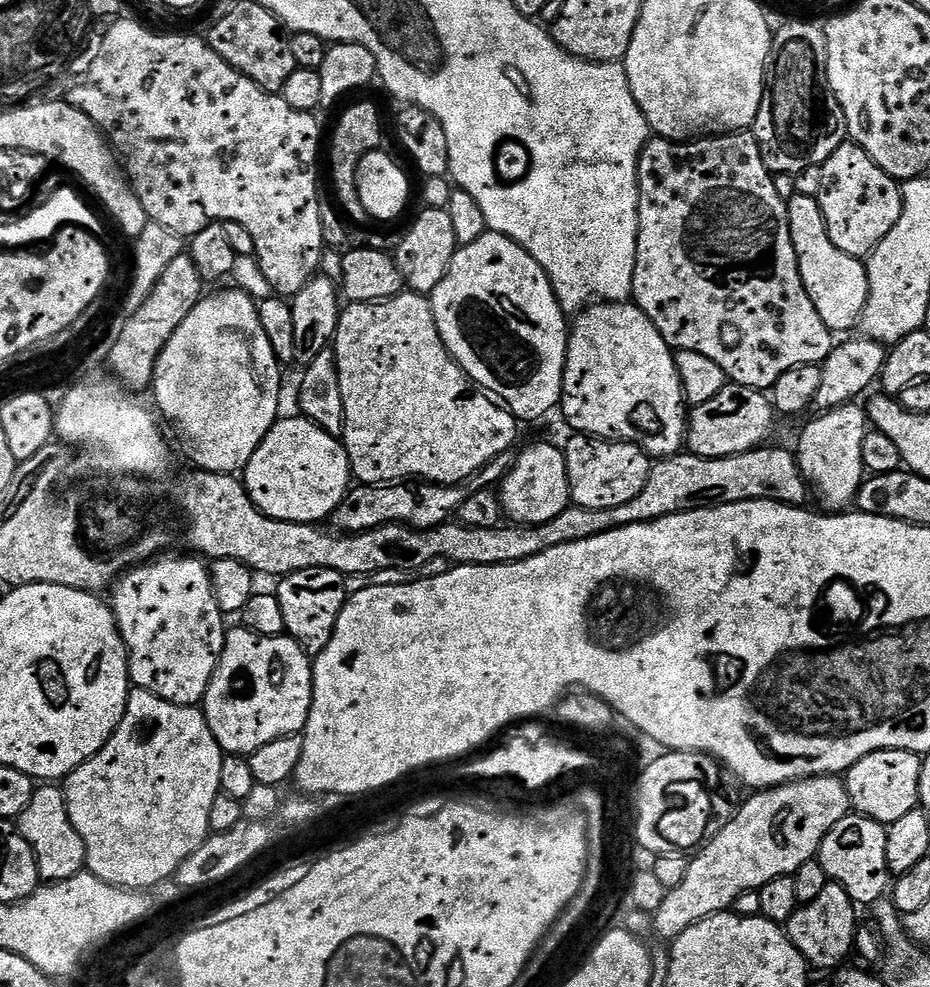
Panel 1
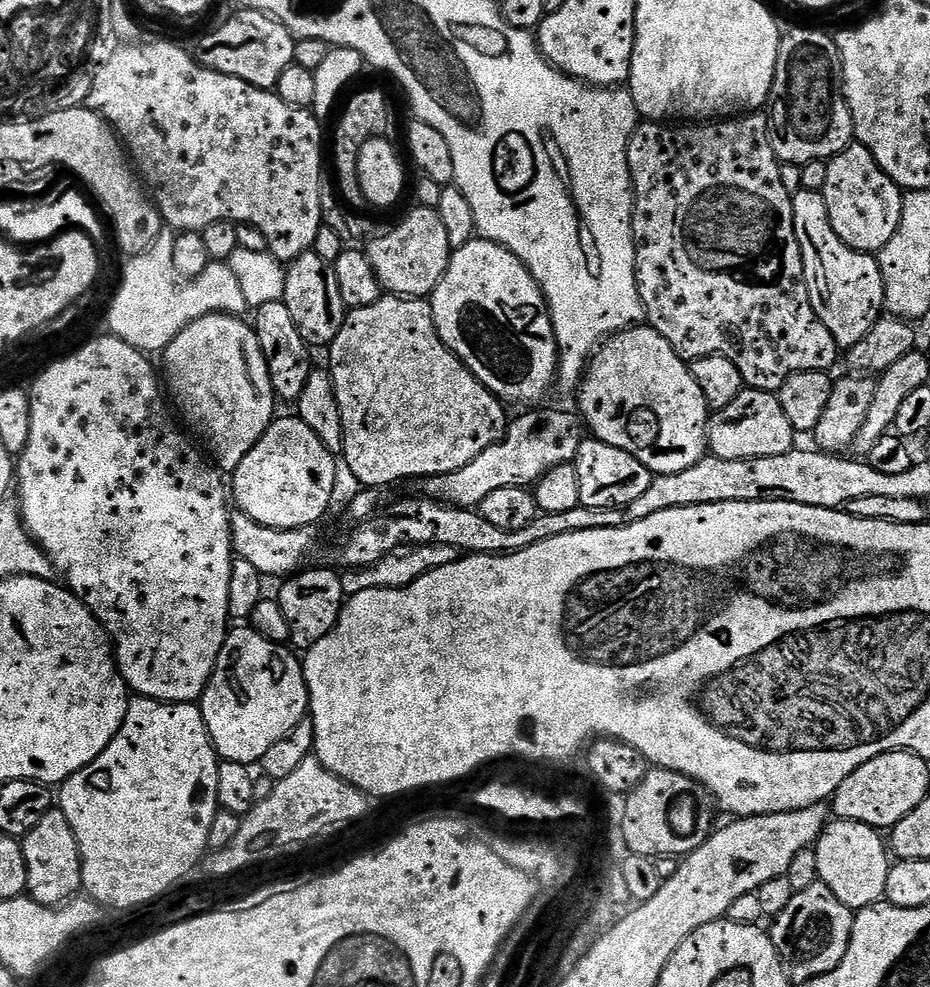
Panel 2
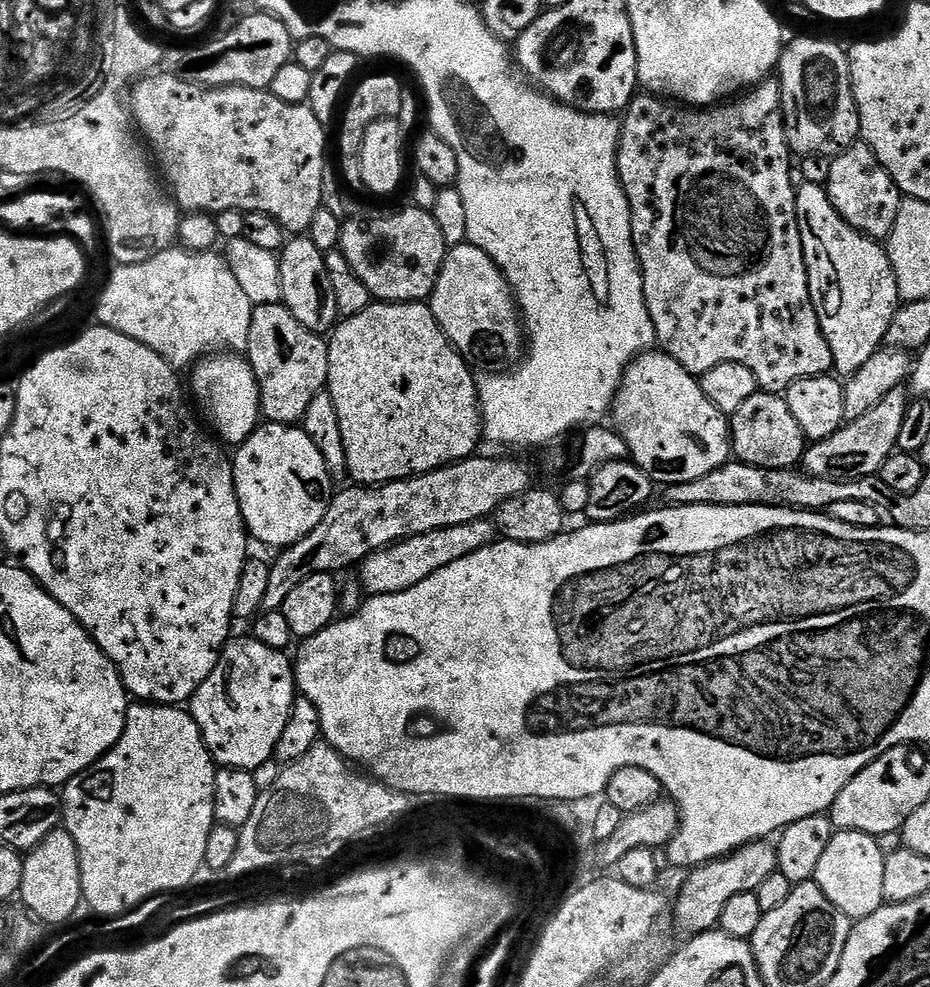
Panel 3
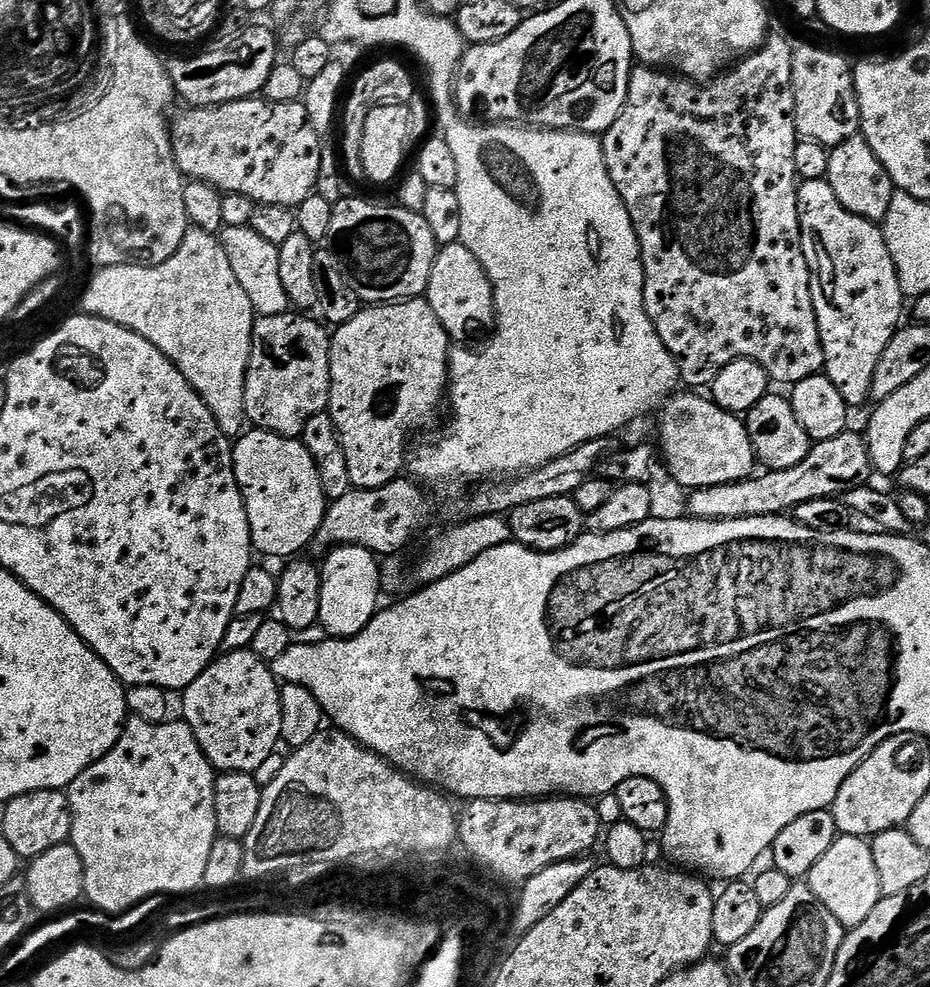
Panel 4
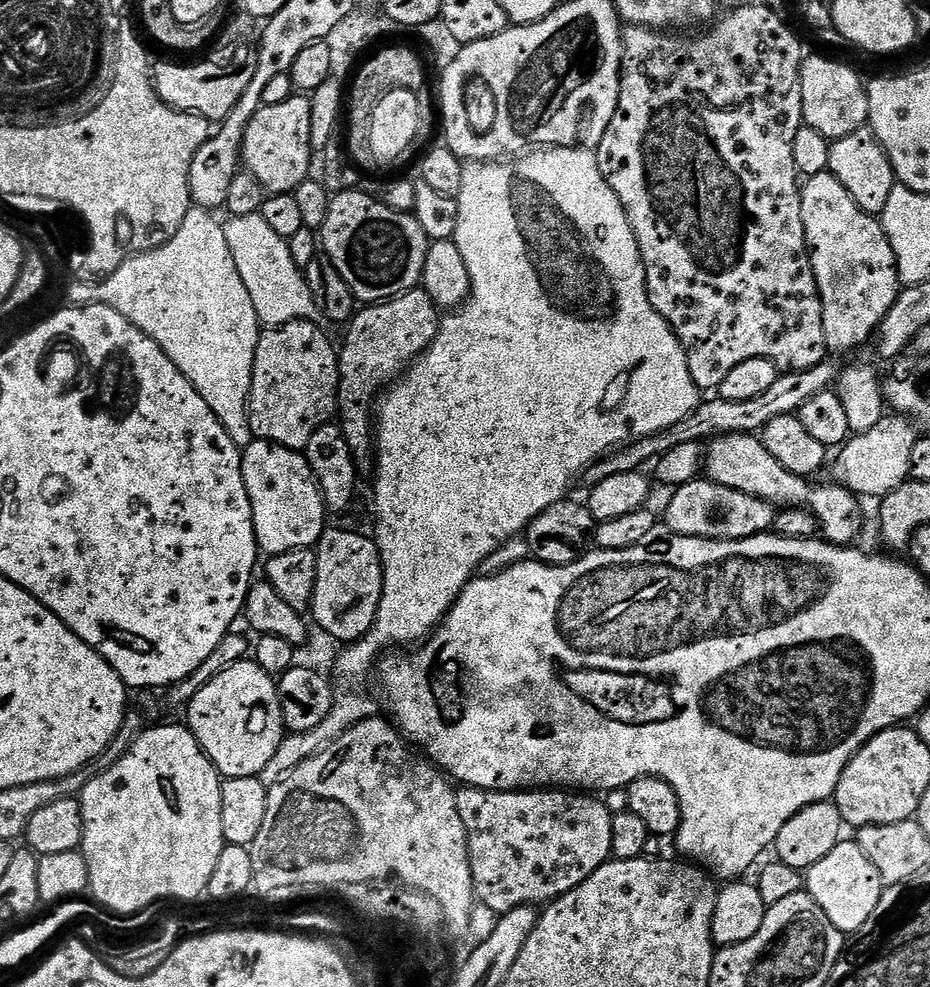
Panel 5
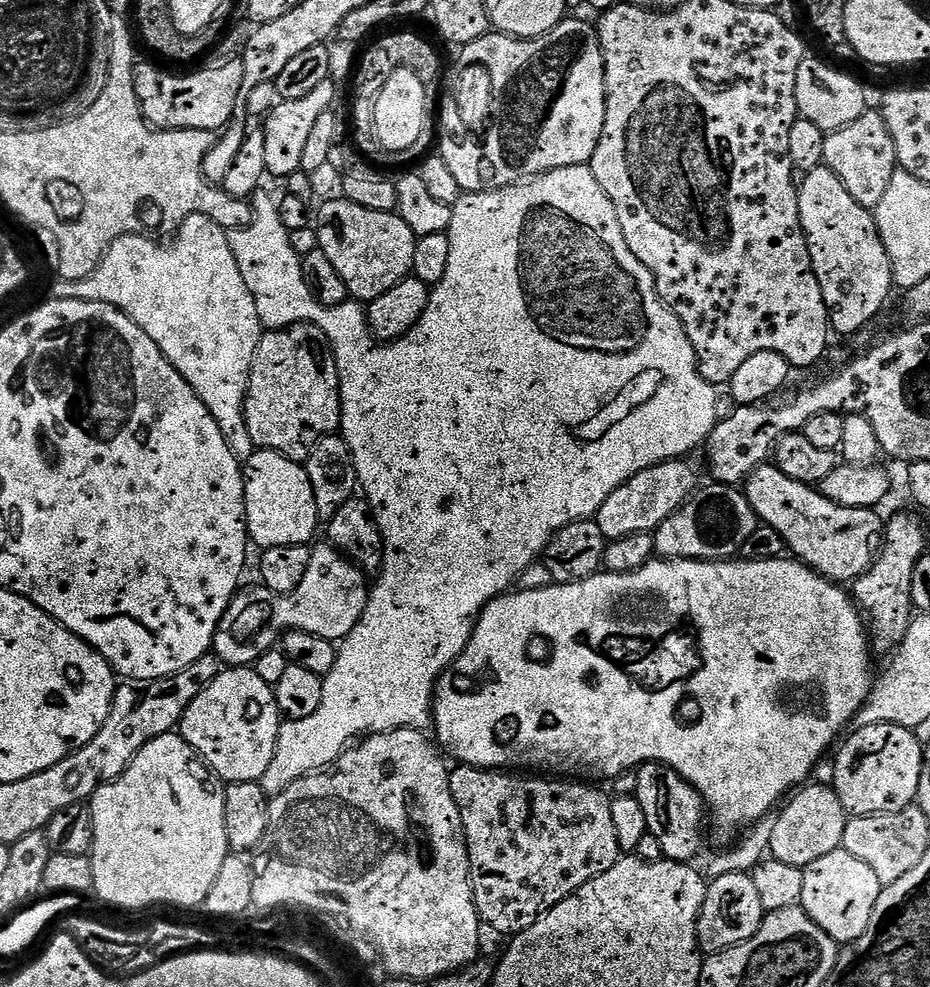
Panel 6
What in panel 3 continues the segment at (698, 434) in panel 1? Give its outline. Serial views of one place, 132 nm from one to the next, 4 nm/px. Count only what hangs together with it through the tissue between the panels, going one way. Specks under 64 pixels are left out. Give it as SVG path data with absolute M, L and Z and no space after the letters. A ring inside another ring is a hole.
M757 390L730 418L732 456L741 464L759 468L795 469L804 459L806 441L802 426L790 414L790 406L783 395Z

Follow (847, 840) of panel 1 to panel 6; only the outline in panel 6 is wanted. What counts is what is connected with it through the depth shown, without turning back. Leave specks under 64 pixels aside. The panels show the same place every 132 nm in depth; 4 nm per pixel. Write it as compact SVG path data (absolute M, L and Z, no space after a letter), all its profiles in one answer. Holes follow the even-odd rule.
M837 850L818 858L818 862L804 869L802 898L799 907L837 945L847 946L870 926L870 914L874 914L874 902L878 902L882 885L866 862L854 858L854 854Z

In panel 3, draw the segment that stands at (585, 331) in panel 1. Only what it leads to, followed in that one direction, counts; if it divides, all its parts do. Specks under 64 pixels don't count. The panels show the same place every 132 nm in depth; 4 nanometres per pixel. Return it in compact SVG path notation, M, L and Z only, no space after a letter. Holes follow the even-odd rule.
M663 350L644 352L629 364L616 391L610 420L613 420L614 431L626 442L631 463L637 464L656 486L694 482L694 478L702 478L710 474L710 470L718 470L729 463L732 456L729 417L722 415L714 402L702 394L699 379L678 366L678 362L674 362L674 358L667 356Z

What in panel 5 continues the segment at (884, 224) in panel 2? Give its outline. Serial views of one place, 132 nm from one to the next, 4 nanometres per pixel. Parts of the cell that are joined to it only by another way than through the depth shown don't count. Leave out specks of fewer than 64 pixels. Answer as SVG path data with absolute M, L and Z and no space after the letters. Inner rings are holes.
M868 126L854 130L854 134L846 134L846 138L838 138L829 143L827 171L834 178L838 178L838 182L842 182L843 188L850 193L850 198L854 198L854 202L858 202L863 212L875 217L879 217L886 210L890 190L898 187L890 158Z

